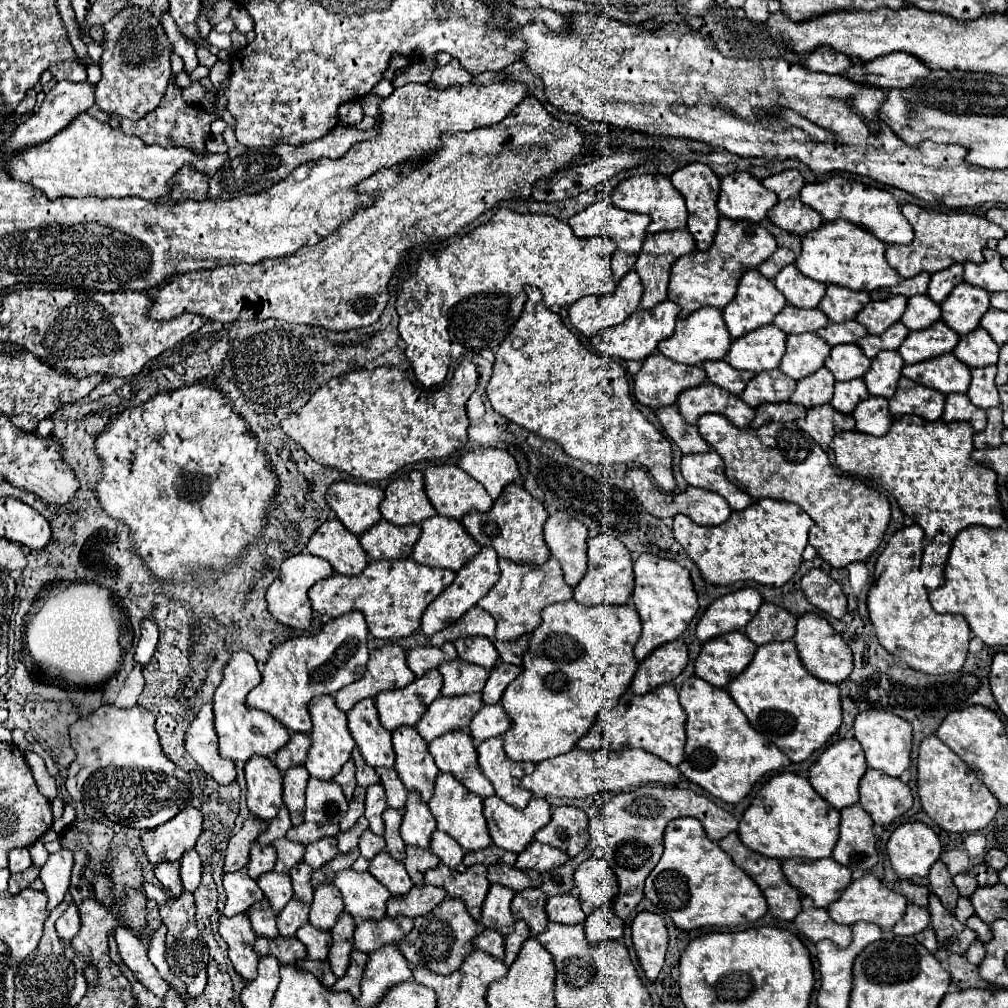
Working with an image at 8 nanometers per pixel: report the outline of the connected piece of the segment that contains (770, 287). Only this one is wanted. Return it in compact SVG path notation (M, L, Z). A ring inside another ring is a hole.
M749 270L745 272L745 276L739 280L739 288L735 298L725 306L723 310L723 320L727 324L727 330L731 334L731 338L739 338L745 336L751 330L757 330L761 326L767 326L773 322L773 318L785 308L787 300L785 296L775 288L773 280L765 278L759 274L759 270Z

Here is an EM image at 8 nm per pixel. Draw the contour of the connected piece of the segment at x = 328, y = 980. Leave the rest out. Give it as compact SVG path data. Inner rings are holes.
M301 960L301 962L297 964L297 968L299 968L299 970L305 970L305 972L311 972L311 974L313 974L325 988L331 988L331 986L337 982L337 978L333 976L333 972L331 972L331 968L329 968L327 962Z

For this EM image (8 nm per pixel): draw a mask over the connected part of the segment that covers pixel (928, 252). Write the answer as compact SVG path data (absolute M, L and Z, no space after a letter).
M905 204L903 216L915 230L915 238L909 246L889 246L885 256L887 262L899 272L901 278L913 278L919 272L939 272L949 268L953 262L979 262L983 260L983 248L987 246L989 238L1001 240L1005 232L991 224L987 218L969 214L969 212L937 212L917 204Z

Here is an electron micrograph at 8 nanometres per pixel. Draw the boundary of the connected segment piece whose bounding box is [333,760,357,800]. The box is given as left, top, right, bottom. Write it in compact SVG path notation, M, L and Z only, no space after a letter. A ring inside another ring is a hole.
M349 760L333 780L341 786L345 798L351 800L353 790L355 790L355 786L357 786L357 784L355 784L355 766L353 766L353 760Z

